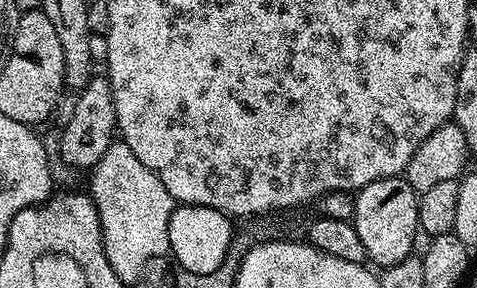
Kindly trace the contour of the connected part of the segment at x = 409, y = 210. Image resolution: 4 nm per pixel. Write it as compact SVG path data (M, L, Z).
M404 176L381 177L356 190L351 222L365 248L365 256L374 266L394 265L414 252L413 240L419 237L419 194L405 182Z

